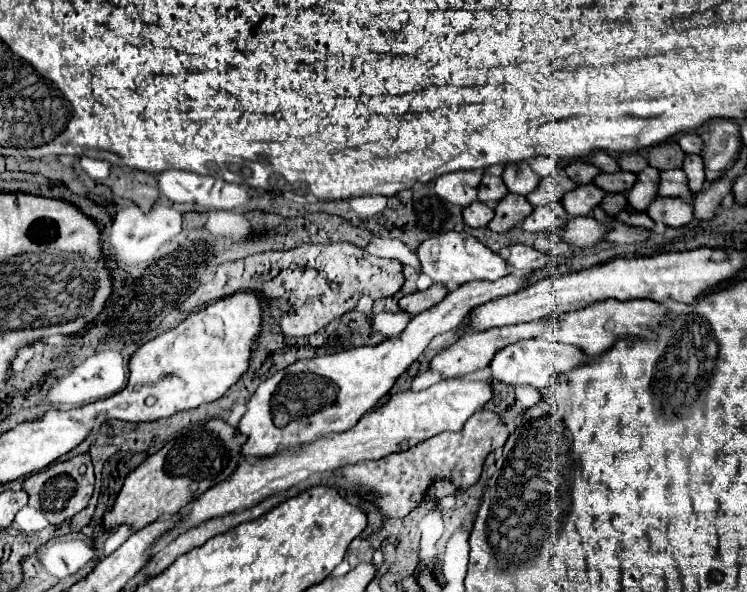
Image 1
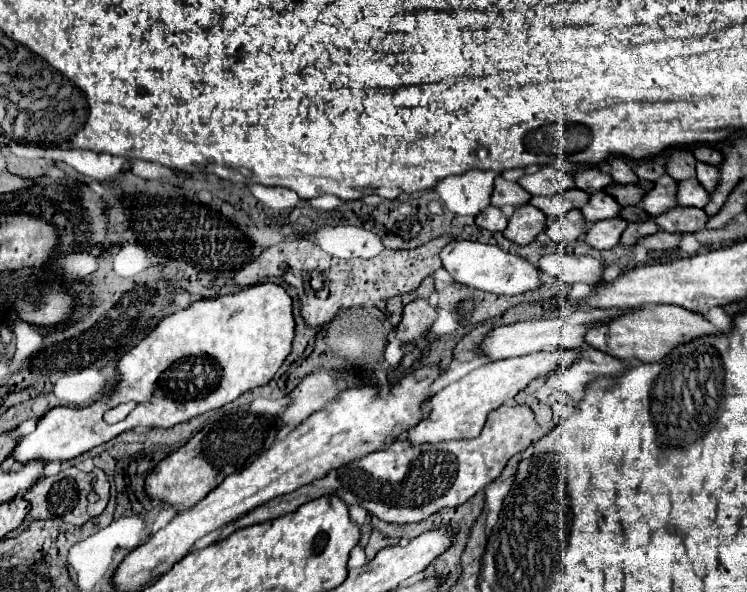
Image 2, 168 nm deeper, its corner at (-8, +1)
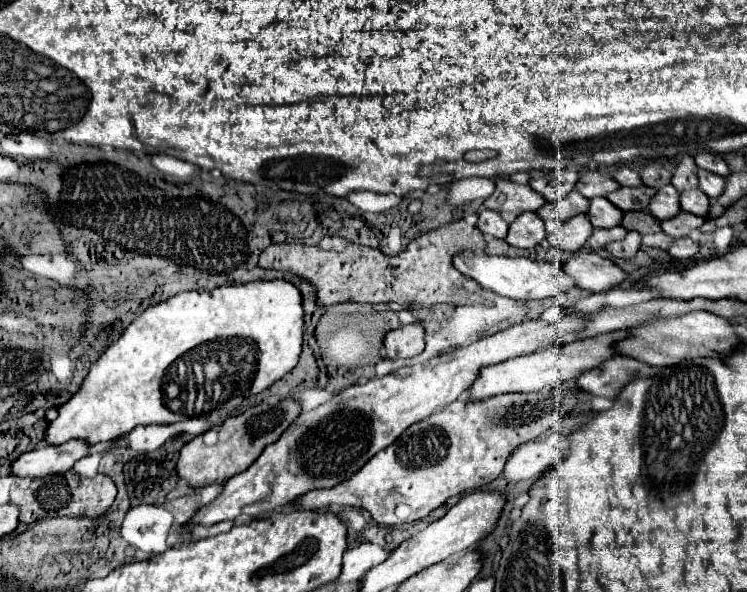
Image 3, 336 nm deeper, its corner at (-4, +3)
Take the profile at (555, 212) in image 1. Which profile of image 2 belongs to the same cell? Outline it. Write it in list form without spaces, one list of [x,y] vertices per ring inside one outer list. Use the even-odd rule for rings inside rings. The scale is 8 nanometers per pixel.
[[[572,210],[566,216],[548,222],[548,228],[546,228],[546,234],[556,244],[570,244],[582,238],[586,232],[588,232],[588,222],[584,220],[580,210]]]

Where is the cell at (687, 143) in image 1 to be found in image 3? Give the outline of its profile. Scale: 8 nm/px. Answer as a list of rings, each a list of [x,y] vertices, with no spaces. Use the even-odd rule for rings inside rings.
[[[712,152],[696,154],[696,164],[698,164],[698,168],[704,168],[704,170],[714,172],[714,174],[720,174],[720,176],[728,176],[730,174],[730,168],[722,160],[720,154],[712,154]]]

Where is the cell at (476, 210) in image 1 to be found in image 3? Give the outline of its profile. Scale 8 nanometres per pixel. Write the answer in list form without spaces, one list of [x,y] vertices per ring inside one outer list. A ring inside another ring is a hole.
[[[488,208],[478,212],[478,228],[484,234],[496,236],[496,238],[504,238],[508,234],[508,222],[498,212],[492,212]]]

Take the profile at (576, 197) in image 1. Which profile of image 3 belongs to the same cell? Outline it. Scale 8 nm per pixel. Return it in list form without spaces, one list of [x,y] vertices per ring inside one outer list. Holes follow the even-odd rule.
[[[592,198],[590,200],[590,210],[586,212],[588,220],[592,222],[594,228],[612,228],[618,226],[622,220],[622,210],[616,210],[616,206],[612,206],[612,202],[608,202],[606,198]]]

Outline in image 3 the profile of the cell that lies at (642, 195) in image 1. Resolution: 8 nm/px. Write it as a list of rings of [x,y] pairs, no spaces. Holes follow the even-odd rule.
[[[672,184],[662,186],[648,206],[648,212],[658,220],[674,218],[680,210],[680,192]]]

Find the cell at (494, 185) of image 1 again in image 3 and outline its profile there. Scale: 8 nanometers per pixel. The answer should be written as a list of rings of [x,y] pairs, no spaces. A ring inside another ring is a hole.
[[[498,178],[496,180],[496,190],[490,198],[486,198],[484,206],[496,212],[512,212],[512,214],[522,214],[522,212],[536,212],[546,200],[536,194],[528,184],[516,184],[512,180]]]

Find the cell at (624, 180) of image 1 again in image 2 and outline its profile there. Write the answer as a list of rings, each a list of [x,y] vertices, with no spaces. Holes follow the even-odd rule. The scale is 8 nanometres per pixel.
[[[640,180],[636,184],[612,184],[606,188],[606,192],[620,204],[620,206],[636,206],[650,190],[652,190],[652,182]]]

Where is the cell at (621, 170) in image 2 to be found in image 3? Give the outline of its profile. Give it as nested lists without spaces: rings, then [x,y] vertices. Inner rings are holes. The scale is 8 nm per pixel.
[[[620,166],[620,168],[614,172],[614,180],[616,180],[620,186],[640,186],[640,184],[642,184],[640,176],[638,176],[634,170],[630,170],[628,166]]]

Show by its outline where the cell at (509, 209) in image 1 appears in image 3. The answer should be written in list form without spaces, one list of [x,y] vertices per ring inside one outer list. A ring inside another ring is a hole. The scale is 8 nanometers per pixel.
[[[524,212],[510,224],[508,236],[504,240],[516,248],[534,248],[542,238],[546,238],[544,222],[536,212]]]

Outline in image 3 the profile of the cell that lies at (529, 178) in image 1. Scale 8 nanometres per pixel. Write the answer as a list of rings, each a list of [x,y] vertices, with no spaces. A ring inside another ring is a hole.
[[[566,170],[564,172],[546,172],[540,178],[532,178],[530,188],[542,194],[546,200],[556,202],[564,198],[574,188],[576,182],[578,182],[578,174],[570,174]]]

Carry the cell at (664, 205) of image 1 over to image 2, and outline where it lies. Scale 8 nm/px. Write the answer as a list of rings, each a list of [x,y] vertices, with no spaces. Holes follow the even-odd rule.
[[[678,206],[672,212],[660,214],[654,218],[654,222],[664,230],[664,232],[698,232],[706,226],[708,216],[700,208],[684,208]]]

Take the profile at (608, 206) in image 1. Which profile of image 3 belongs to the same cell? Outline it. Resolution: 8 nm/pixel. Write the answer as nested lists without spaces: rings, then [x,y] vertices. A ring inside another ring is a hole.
[[[632,212],[624,214],[622,226],[626,230],[636,230],[640,234],[650,234],[650,232],[660,232],[660,220],[652,218],[652,214],[646,212]]]

